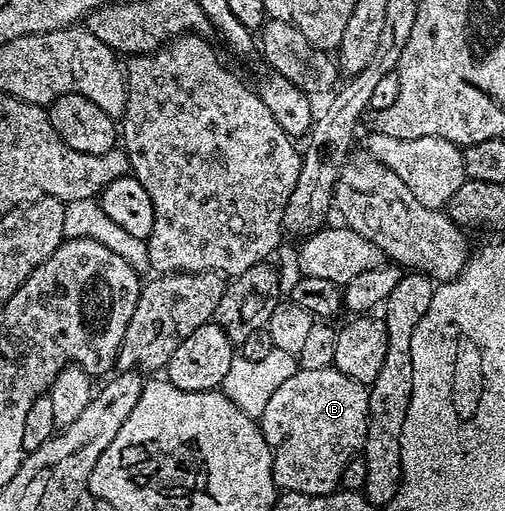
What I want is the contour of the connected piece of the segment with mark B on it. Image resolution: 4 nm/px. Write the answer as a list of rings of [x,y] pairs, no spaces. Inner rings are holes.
[[[337,367],[299,369],[267,401],[267,409],[259,416],[263,437],[273,453],[273,480],[282,492],[294,491],[308,495],[330,495],[338,490],[347,461],[358,458],[364,448],[369,424],[369,387],[339,373]]]

